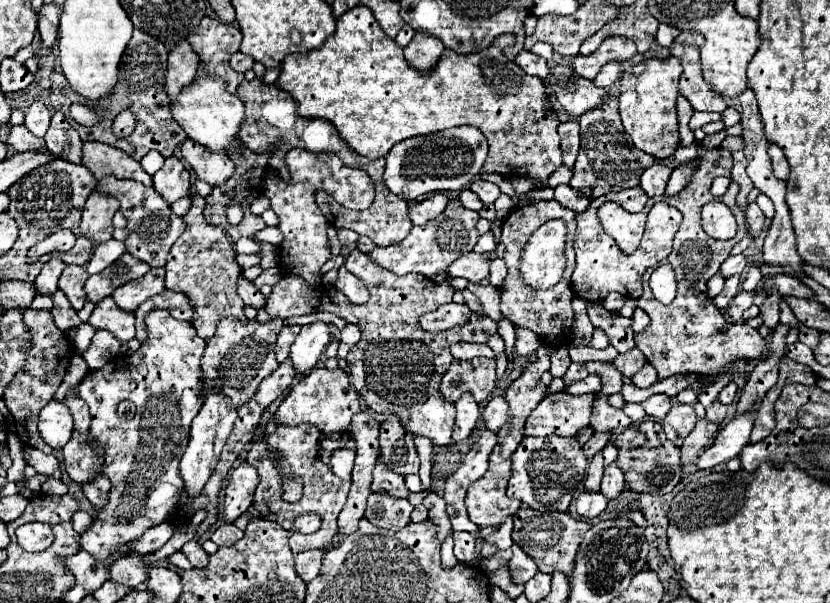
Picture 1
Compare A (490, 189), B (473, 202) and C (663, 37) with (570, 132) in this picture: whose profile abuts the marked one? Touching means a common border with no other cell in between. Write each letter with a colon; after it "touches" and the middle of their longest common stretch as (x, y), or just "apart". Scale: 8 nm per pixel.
A: apart
B: apart
C: apart

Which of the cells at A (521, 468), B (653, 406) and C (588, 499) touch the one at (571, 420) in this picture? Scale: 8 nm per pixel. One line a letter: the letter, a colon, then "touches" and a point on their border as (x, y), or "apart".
A: touches (549, 435)
B: apart
C: apart

